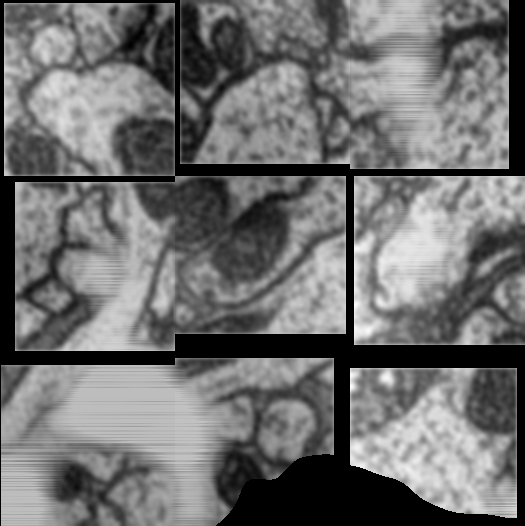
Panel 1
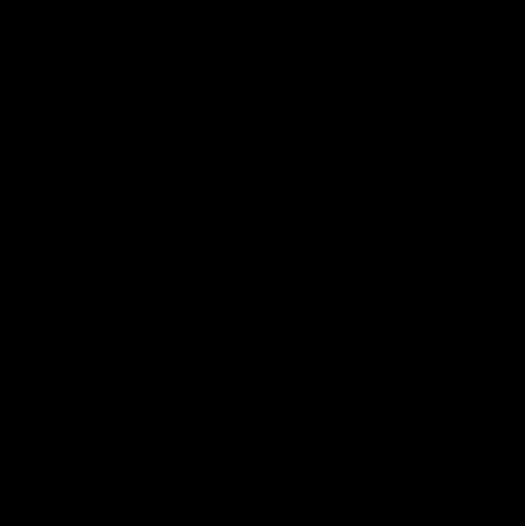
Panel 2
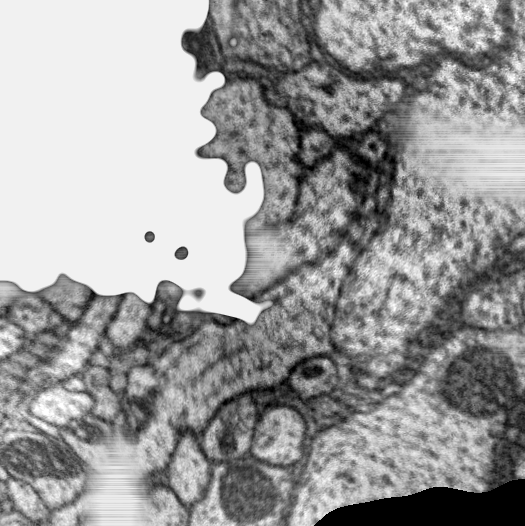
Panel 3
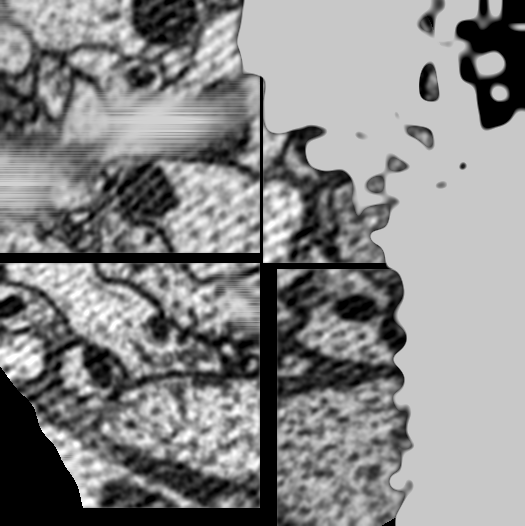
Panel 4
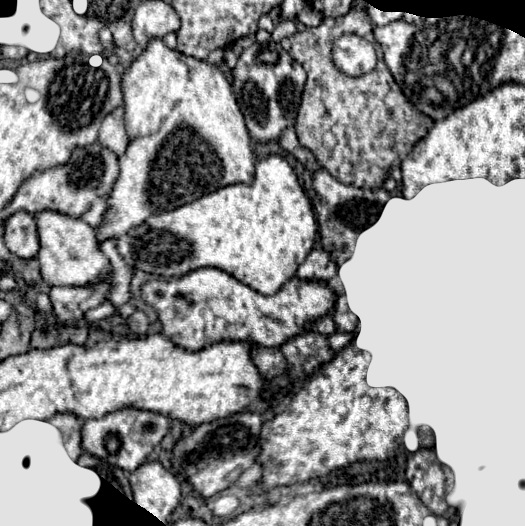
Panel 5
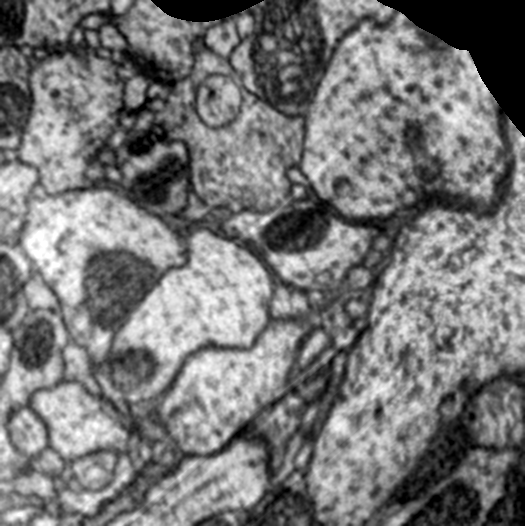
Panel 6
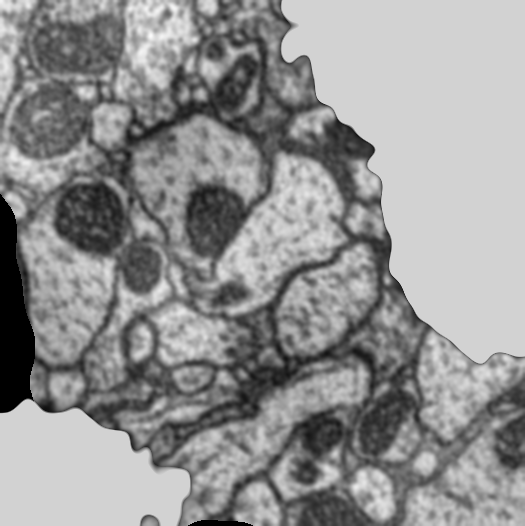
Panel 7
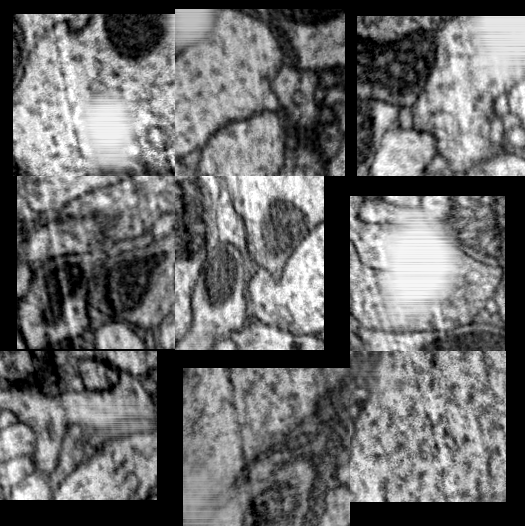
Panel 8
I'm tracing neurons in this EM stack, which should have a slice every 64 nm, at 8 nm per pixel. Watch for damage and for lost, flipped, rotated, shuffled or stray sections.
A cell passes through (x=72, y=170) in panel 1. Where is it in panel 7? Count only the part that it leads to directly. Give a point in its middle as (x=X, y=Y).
(x=146, y=227)

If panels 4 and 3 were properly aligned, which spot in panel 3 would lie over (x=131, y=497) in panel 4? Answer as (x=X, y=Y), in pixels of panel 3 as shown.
(x=445, y=389)

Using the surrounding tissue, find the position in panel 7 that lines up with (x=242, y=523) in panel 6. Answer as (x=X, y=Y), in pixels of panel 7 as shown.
(x=354, y=423)

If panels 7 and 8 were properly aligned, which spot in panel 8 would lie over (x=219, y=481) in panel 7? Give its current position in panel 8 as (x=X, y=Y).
(x=124, y=492)

